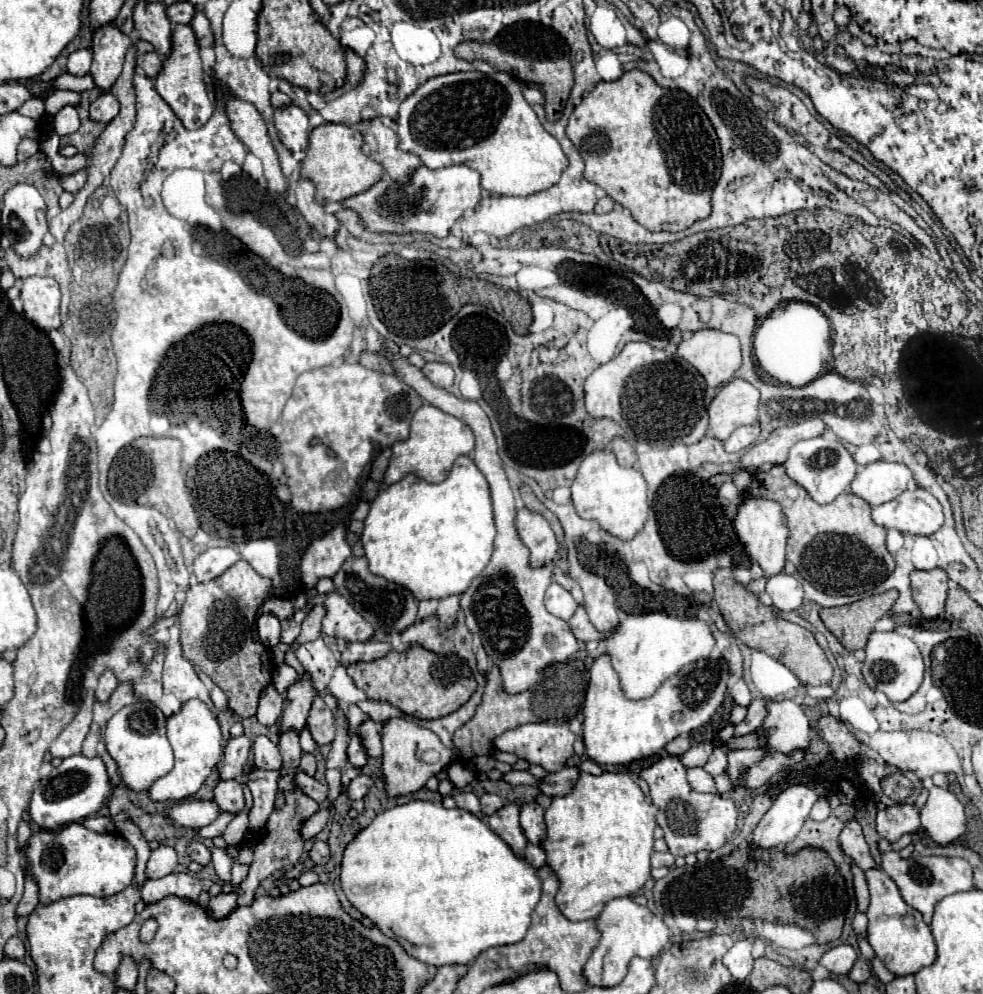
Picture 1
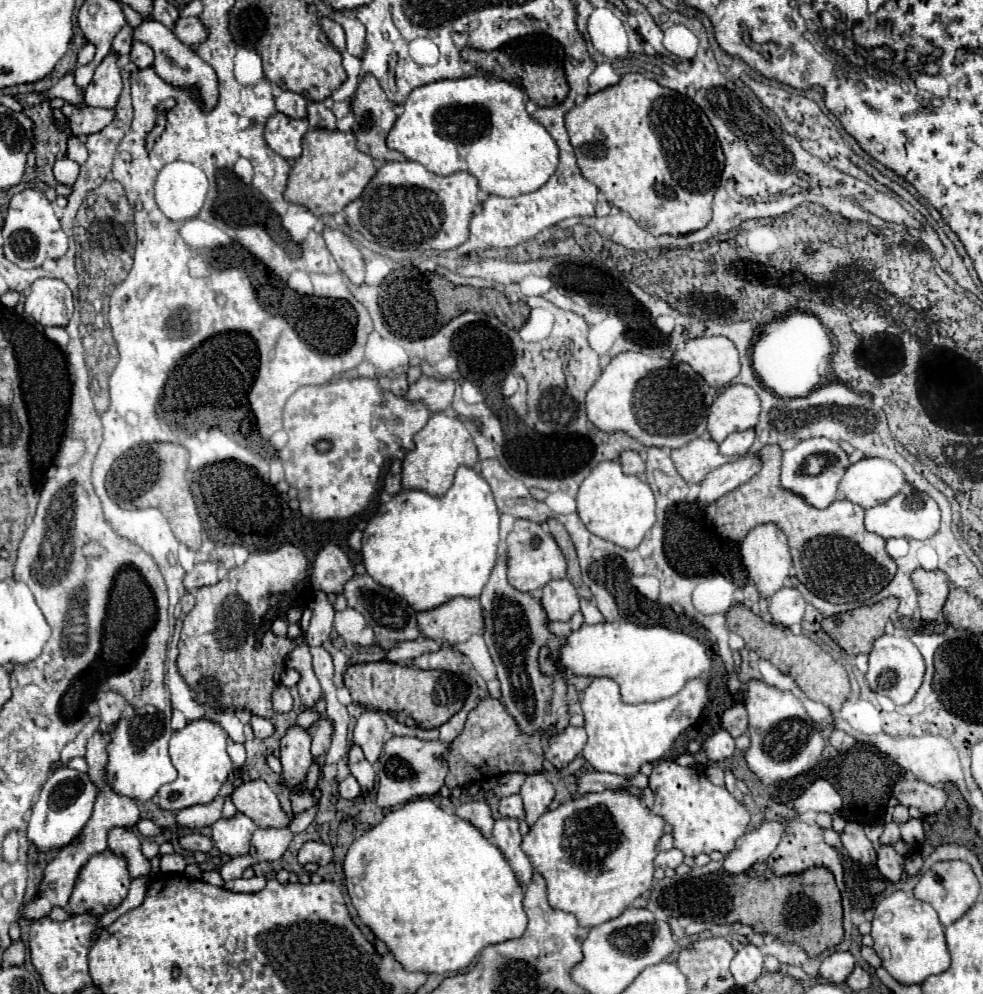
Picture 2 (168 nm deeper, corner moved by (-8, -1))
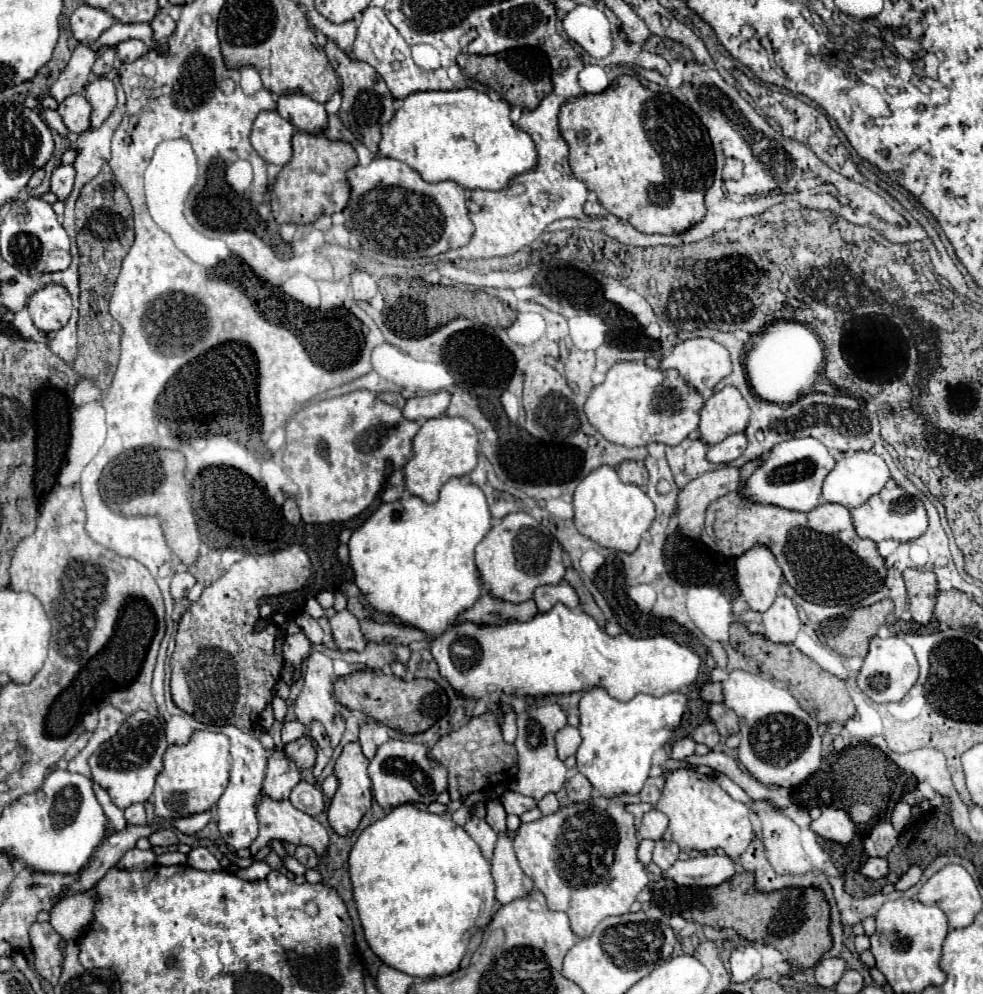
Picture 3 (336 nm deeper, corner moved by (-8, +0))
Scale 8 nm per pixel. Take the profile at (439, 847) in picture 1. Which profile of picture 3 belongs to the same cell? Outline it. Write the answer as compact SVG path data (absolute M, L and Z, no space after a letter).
M412 803L392 809L384 819L362 831L348 859L354 901L372 951L392 969L410 977L450 975L460 967L470 937L490 925L498 911L492 865L476 841L446 815L436 815Z

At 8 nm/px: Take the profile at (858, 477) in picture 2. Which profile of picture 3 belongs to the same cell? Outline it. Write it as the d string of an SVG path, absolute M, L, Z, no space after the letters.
M858 451L858 453L846 455L844 459L840 459L836 463L836 467L830 471L828 479L824 481L822 497L830 503L840 503L840 505L846 505L848 509L856 509L856 507L864 505L872 495L878 495L886 487L888 481L890 481L890 469L888 469L886 461L874 453Z

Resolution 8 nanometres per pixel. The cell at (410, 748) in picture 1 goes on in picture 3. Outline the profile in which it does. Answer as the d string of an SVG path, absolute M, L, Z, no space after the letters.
M390 739L378 747L378 753L370 761L368 773L372 779L372 795L380 807L398 807L404 803L430 805L436 797L448 787L448 773L442 767L442 773L436 773L440 763L428 757L428 749L420 743Z

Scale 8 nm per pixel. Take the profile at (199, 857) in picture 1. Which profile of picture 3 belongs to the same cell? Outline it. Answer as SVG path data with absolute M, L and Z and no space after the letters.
M164 829L164 831L152 833L152 835L150 835L150 843L152 843L154 847L170 847L170 845L178 845L180 841L178 841L178 837L176 837L174 831Z

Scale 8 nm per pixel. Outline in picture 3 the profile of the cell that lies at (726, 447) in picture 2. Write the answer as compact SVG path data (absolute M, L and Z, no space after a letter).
M734 433L734 435L728 435L722 443L718 445L712 445L708 449L708 459L712 463L732 463L734 459L738 459L746 449L746 435L744 433Z

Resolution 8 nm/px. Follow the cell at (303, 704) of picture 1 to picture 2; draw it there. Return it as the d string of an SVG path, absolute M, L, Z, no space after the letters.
M290 726L282 738L280 746L280 762L282 762L282 786L292 788L306 780L306 774L312 764L310 754L310 736L300 726Z

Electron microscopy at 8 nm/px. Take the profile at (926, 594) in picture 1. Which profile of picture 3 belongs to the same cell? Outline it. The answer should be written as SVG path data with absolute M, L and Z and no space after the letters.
M906 569L904 581L908 589L910 613L916 623L926 625L934 615L934 605L938 597L938 581L932 571L920 569Z

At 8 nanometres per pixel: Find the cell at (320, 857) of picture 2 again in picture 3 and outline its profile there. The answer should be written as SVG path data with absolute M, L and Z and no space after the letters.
M306 845L296 847L294 857L296 857L304 867L308 867L308 869L314 869L314 867L318 865L318 855L316 855L316 851L314 851L312 847L306 847Z

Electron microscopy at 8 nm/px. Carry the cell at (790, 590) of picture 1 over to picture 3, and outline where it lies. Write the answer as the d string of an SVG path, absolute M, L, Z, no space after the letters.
M784 593L776 597L772 607L762 615L764 635L774 643L794 643L800 631L800 617L794 601Z

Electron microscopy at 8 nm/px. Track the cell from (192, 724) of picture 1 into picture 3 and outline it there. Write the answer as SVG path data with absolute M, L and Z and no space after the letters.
M194 731L188 743L170 745L164 753L164 771L156 777L154 809L158 817L178 819L192 813L202 813L216 805L230 777L228 737L212 731Z

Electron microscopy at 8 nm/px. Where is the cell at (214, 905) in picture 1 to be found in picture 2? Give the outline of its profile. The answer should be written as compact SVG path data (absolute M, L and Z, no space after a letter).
M252 876L252 878L238 878L238 880L230 880L224 884L224 888L234 890L234 892L258 892L266 886L266 878L264 876Z

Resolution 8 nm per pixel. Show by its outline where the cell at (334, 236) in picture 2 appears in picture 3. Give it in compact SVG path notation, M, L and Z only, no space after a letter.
M354 269L352 275L350 275L350 283L352 283L352 287L354 287L356 299L368 301L372 295L378 293L376 279L374 279L372 275L368 275L364 269Z

